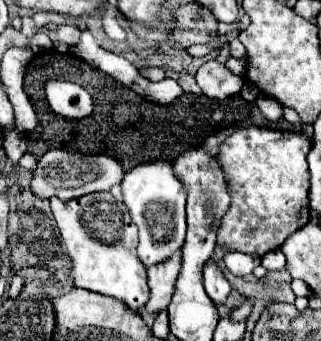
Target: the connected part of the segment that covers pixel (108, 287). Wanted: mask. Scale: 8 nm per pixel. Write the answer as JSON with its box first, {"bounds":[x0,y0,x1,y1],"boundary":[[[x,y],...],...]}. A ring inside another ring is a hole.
{"bounds":[50,193,150,309],"boundary":[[[90,193],[86,197],[62,203],[50,199],[54,219],[60,235],[74,263],[74,285],[78,289],[112,295],[124,301],[130,309],[142,309],[150,297],[146,267],[136,255],[138,227],[128,215],[124,203],[116,201],[112,193]]]}

